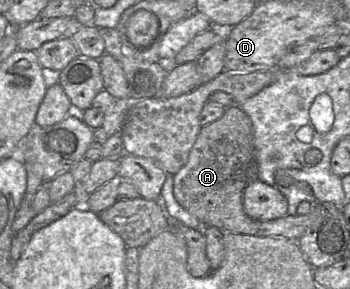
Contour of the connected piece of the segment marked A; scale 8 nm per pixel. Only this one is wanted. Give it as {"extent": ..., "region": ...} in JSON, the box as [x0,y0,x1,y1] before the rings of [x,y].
{"extent":[173,104,319,241],"region":[[[233,104],[226,108],[220,119],[201,128],[187,163],[173,176],[174,197],[181,207],[201,222],[202,226],[213,226],[225,233],[285,237],[298,241],[315,222],[315,214],[318,216],[319,203],[316,203],[311,211],[305,215],[286,215],[269,221],[258,221],[250,218],[244,211],[243,193],[250,181],[253,163],[255,163],[255,146],[252,121],[241,106]]]}

